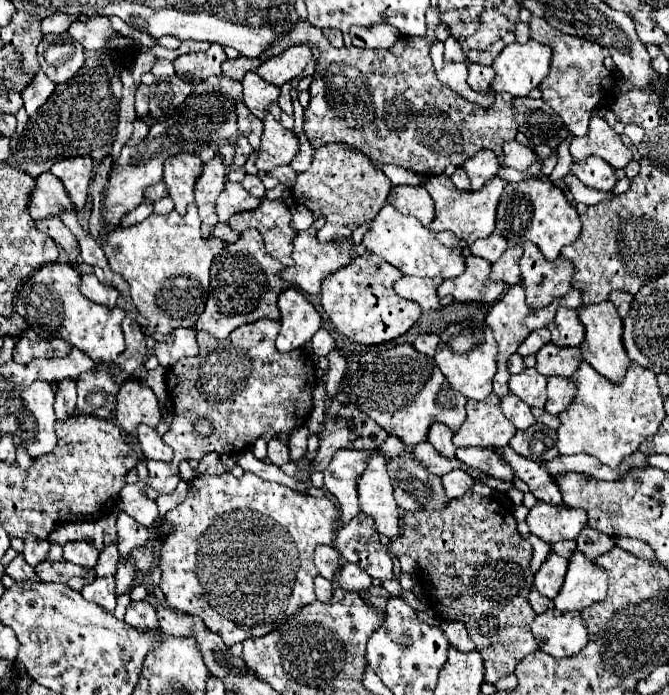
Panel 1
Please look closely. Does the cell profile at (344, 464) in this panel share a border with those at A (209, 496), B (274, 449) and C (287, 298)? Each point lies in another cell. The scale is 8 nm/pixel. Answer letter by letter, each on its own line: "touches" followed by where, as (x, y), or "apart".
A: touches (337, 507)
B: apart
C: apart

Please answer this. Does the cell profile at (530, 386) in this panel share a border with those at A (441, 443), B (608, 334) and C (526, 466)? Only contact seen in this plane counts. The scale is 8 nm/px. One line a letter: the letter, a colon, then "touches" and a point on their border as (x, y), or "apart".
A: apart
B: apart
C: apart

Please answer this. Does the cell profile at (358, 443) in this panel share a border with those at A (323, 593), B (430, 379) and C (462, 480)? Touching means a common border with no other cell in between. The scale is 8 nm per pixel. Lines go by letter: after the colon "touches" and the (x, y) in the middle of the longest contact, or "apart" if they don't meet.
A: apart
B: touches (365, 413)
C: apart

